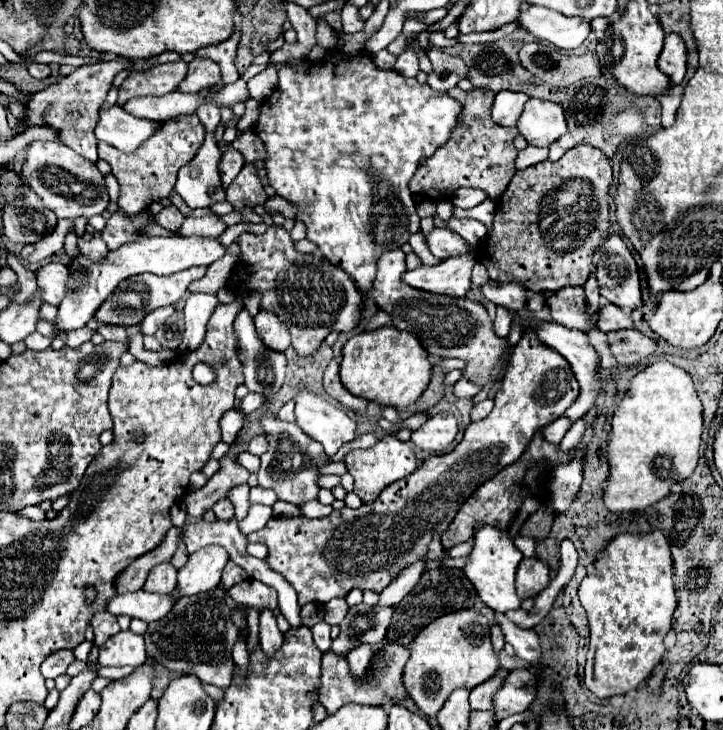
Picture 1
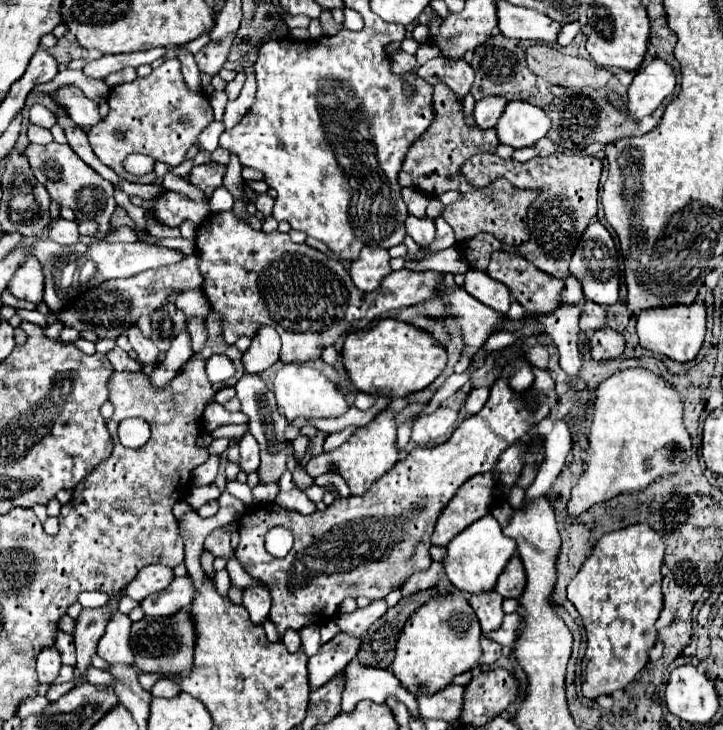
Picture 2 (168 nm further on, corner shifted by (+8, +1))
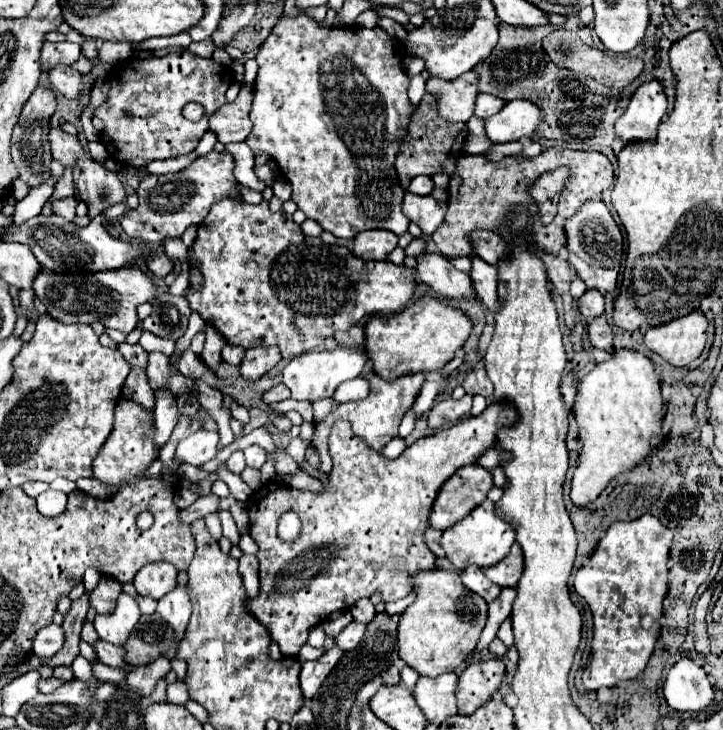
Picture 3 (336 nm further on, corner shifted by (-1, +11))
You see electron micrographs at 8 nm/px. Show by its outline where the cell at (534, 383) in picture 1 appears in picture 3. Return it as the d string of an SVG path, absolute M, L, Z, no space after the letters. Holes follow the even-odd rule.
M495 401L477 417L467 417L449 429L417 439L397 459L371 453L371 449L353 435L347 421L337 421L329 435L333 469L323 495L299 491L283 483L269 483L251 493L247 499L251 515L249 535L259 545L257 557L261 565L261 593L257 599L249 599L249 611L269 629L271 639L279 643L285 657L297 657L301 645L307 641L309 629L325 621L333 611L351 607L357 599L371 597L373 593L381 593L383 601L397 601L413 591L413 577L417 573L435 569L437 557L431 549L427 549L423 533L429 527L431 505L435 503L443 481L447 481L447 477L457 473L463 465L477 463L477 459L495 445L497 431L501 427L511 427L517 419L517 409L509 401ZM283 511L295 511L301 517L303 527L295 543L285 543L277 537L277 519Z

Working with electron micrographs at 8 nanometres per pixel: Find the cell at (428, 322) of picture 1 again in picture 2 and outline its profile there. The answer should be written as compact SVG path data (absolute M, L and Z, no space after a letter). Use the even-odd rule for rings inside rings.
M364 247L360 251L360 257L350 267L350 277L356 287L364 291L374 291L382 277L390 273L390 255L382 247Z

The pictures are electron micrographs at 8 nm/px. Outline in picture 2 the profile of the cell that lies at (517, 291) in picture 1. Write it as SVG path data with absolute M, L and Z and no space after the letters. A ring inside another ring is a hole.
M470 269L466 273L466 283L464 289L476 297L478 301L482 301L484 305L488 305L494 311L500 311L502 315L508 311L510 307L510 291L506 291L506 287L502 287L502 283L494 283L494 279L490 279L486 273Z

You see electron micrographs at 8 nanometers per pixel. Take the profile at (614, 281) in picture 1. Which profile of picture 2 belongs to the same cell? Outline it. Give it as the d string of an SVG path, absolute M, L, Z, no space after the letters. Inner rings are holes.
M592 221L586 231L582 233L572 261L570 261L570 275L576 277L582 285L582 291L586 295L586 299L600 303L602 307L608 307L612 303L618 301L620 293L620 285L618 285L618 277L620 277L620 269L618 269L618 257L616 257L616 245L612 241L612 235L608 233L608 229L600 223L600 221Z

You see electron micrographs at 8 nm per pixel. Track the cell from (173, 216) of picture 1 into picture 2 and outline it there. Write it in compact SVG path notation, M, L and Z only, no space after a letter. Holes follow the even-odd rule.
M146 213L146 225L148 225L150 235L154 235L154 237L159 237L160 239L181 237L178 227L174 227L174 229L172 227L166 227L166 225L158 223L150 213Z

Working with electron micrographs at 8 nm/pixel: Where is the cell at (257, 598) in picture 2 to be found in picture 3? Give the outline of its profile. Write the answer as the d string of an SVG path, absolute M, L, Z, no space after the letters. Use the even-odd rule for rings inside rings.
M243 555L239 559L239 573L243 577L247 595L251 599L255 599L259 595L259 565L257 565L257 557L255 555Z

